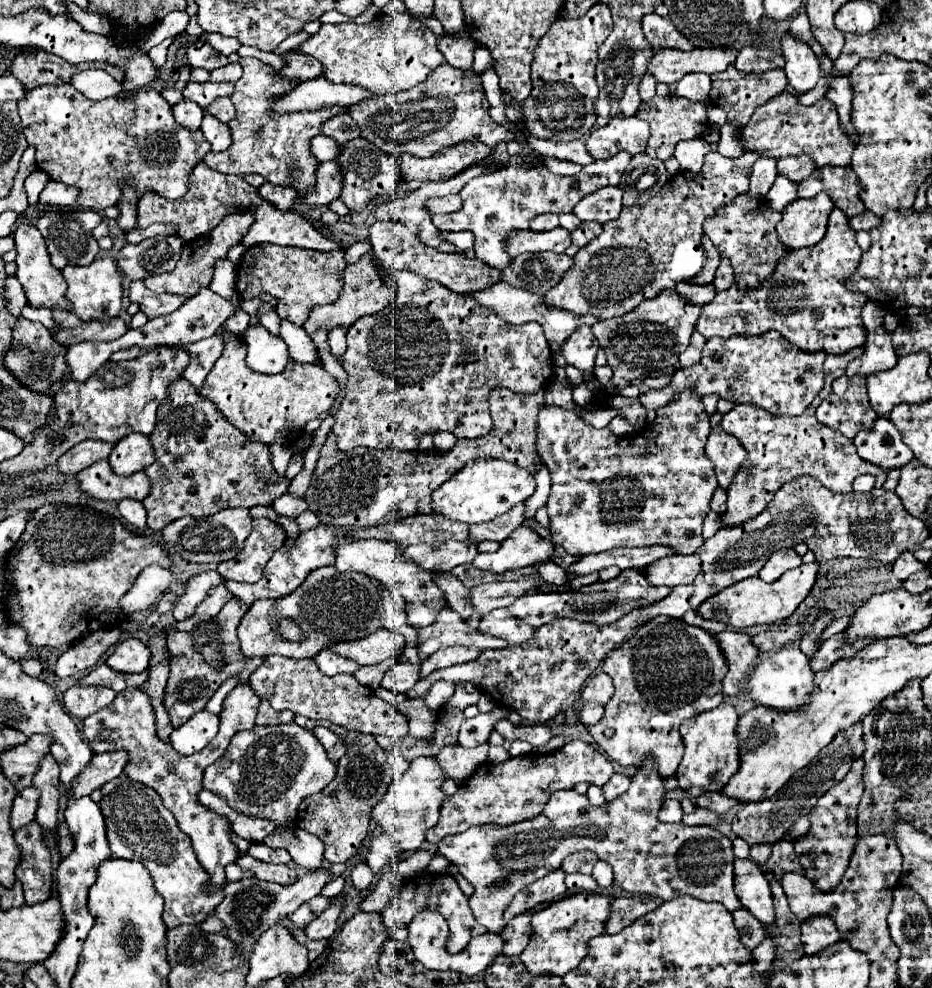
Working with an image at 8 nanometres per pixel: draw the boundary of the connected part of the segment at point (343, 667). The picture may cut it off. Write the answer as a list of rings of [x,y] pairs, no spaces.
[[[331,650],[319,652],[315,656],[315,662],[321,668],[321,672],[327,674],[327,676],[335,676],[335,674],[343,674],[343,672],[345,674],[353,674],[359,668],[359,664],[355,660],[339,656],[337,652],[331,652]]]

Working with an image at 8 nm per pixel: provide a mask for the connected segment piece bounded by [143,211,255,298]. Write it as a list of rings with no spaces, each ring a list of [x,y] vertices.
[[[251,212],[235,213],[227,215],[217,225],[217,228],[213,228],[207,236],[201,236],[197,240],[191,240],[189,244],[185,244],[183,252],[181,252],[181,258],[175,266],[173,272],[169,274],[161,274],[161,276],[149,276],[145,278],[145,286],[153,292],[171,292],[171,294],[183,294],[187,298],[195,296],[201,288],[207,288],[211,278],[213,278],[213,264],[219,260],[219,258],[226,258],[227,252],[230,247],[239,244],[242,238],[249,231],[250,226],[254,223],[255,219]]]

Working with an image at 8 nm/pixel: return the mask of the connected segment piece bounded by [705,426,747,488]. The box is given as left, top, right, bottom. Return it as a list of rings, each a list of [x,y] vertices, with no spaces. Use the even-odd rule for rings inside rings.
[[[719,426],[711,428],[705,454],[715,464],[715,474],[721,488],[727,488],[731,484],[731,480],[735,478],[735,472],[739,470],[739,464],[747,456],[741,442]]]

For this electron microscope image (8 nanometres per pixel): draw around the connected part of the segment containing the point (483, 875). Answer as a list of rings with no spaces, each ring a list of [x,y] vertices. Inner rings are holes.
[[[649,758],[643,762],[643,766],[631,778],[629,790],[625,794],[621,794],[617,800],[605,804],[603,808],[593,808],[589,804],[587,796],[581,796],[575,790],[561,790],[551,796],[543,814],[533,820],[511,824],[507,828],[499,828],[499,826],[469,828],[467,832],[445,836],[439,842],[437,850],[451,864],[457,864],[461,876],[475,888],[475,894],[469,898],[475,920],[479,924],[483,924],[489,932],[497,932],[497,934],[505,928],[503,910],[513,900],[513,896],[527,884],[561,868],[561,862],[567,858],[567,854],[573,854],[579,850],[591,850],[599,856],[599,860],[609,862],[615,872],[615,884],[619,888],[631,892],[633,896],[657,896],[663,900],[673,900],[677,896],[689,894],[697,900],[721,902],[729,912],[739,910],[741,904],[733,892],[733,858],[735,856],[731,850],[731,840],[717,834],[717,830],[713,830],[709,826],[691,826],[689,828],[683,824],[659,822],[657,812],[659,812],[661,804],[663,804],[663,780],[657,774],[655,760]],[[583,806],[587,808],[585,814],[581,814]],[[499,880],[505,880],[507,886],[503,890],[487,892]]]

